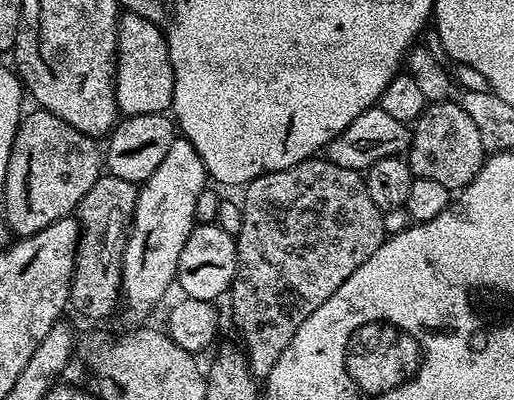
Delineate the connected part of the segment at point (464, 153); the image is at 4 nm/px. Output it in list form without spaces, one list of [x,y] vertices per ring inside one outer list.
[[[453,99],[426,104],[411,129],[407,160],[414,177],[443,183],[451,191],[466,189],[479,175],[487,156],[474,120]]]

